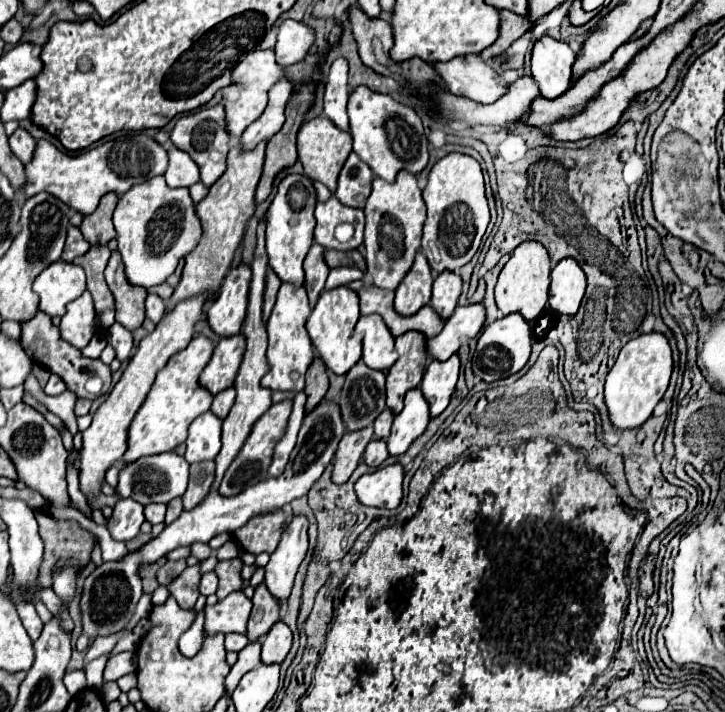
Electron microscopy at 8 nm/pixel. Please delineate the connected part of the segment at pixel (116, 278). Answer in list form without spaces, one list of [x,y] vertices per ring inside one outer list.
[[[114,251],[108,261],[106,283],[114,295],[116,321],[122,327],[126,327],[128,331],[138,329],[144,321],[146,289],[132,289],[132,285],[128,285],[128,281],[124,281],[124,263],[120,261],[118,251]]]

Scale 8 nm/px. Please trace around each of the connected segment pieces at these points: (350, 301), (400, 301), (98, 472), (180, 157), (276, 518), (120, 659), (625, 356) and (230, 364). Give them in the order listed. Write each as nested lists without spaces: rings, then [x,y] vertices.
[[[336,287],[332,291],[324,291],[306,323],[308,335],[312,339],[312,345],[318,353],[318,357],[324,361],[326,369],[336,375],[346,375],[362,357],[360,349],[360,337],[354,335],[356,321],[360,317],[356,293],[348,287]]]
[[[418,253],[412,269],[396,289],[394,311],[404,317],[418,313],[424,305],[428,305],[430,289],[432,289],[432,275],[428,269],[428,261],[424,261],[424,255]]]
[[[218,291],[214,295],[204,293],[204,297],[196,295],[196,297],[190,297],[186,301],[180,301],[176,307],[172,307],[164,315],[164,319],[156,325],[156,329],[140,341],[134,357],[130,359],[126,371],[122,373],[122,379],[114,385],[108,399],[94,413],[92,425],[82,433],[84,435],[84,447],[80,451],[80,463],[82,463],[80,487],[82,487],[82,493],[86,497],[92,497],[94,493],[100,493],[100,483],[104,481],[106,469],[110,465],[114,465],[116,461],[120,461],[120,457],[124,455],[126,439],[128,439],[128,425],[134,419],[140,405],[144,403],[144,399],[146,399],[146,395],[148,395],[148,391],[154,383],[156,373],[168,363],[168,359],[172,355],[182,351],[184,347],[188,347],[188,343],[192,341],[196,323],[204,319],[206,301],[214,301],[216,297],[218,297]]]
[[[170,147],[168,155],[170,155],[170,165],[164,173],[164,179],[166,179],[168,187],[172,187],[172,189],[190,187],[190,185],[200,181],[198,167],[188,155],[180,153],[180,149],[176,149],[176,147]]]
[[[276,509],[272,513],[252,517],[252,521],[248,521],[248,525],[236,529],[236,533],[232,533],[232,537],[236,543],[240,543],[240,547],[246,553],[252,553],[252,555],[274,553],[286,525],[288,523],[286,523],[284,511]]]
[[[118,653],[118,655],[112,655],[108,659],[108,663],[106,663],[106,669],[104,669],[104,683],[116,681],[116,679],[120,679],[126,673],[134,673],[136,663],[138,663],[136,653]]]
[[[648,333],[628,341],[622,347],[604,385],[604,403],[608,407],[610,423],[616,429],[640,427],[652,415],[652,409],[658,405],[658,401],[664,397],[670,375],[672,375],[672,351],[662,333]]]
[[[244,335],[220,339],[214,347],[214,353],[200,373],[200,385],[212,395],[232,387],[236,369],[240,367],[240,357],[244,353]]]

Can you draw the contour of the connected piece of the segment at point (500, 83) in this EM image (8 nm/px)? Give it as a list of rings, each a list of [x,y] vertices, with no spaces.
[[[456,57],[444,65],[434,65],[434,69],[444,77],[446,87],[452,95],[472,99],[476,103],[488,105],[500,99],[506,91],[490,87],[508,87],[514,83],[516,73],[512,69],[496,71],[486,65],[480,57]]]

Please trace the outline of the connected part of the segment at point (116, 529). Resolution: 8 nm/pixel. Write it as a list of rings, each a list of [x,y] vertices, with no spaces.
[[[118,499],[114,513],[108,519],[108,531],[116,541],[128,541],[138,535],[144,523],[144,507],[132,499]]]

